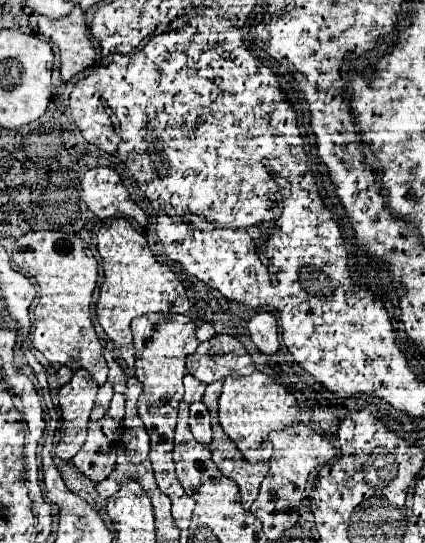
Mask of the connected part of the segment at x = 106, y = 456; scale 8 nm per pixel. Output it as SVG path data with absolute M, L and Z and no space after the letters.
M100 426L88 428L88 438L80 448L80 452L72 458L72 464L92 482L104 480L114 470L116 448L112 442L108 442Z

